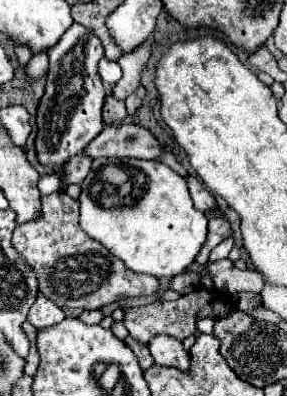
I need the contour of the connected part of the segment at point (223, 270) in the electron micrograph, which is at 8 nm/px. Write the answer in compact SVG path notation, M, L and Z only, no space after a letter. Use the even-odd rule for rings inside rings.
M229 258L219 260L211 266L211 278L215 282L215 288L219 292L229 294L229 296L233 296L237 292L255 292L255 294L259 294L263 284L265 284L261 280L259 272L255 272L255 270L239 272Z

